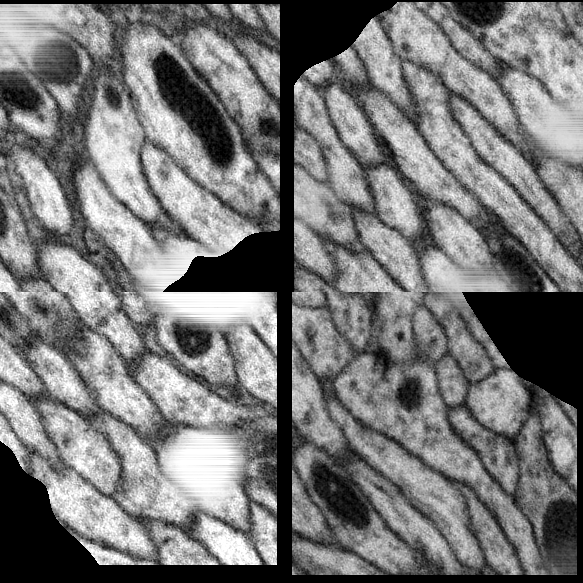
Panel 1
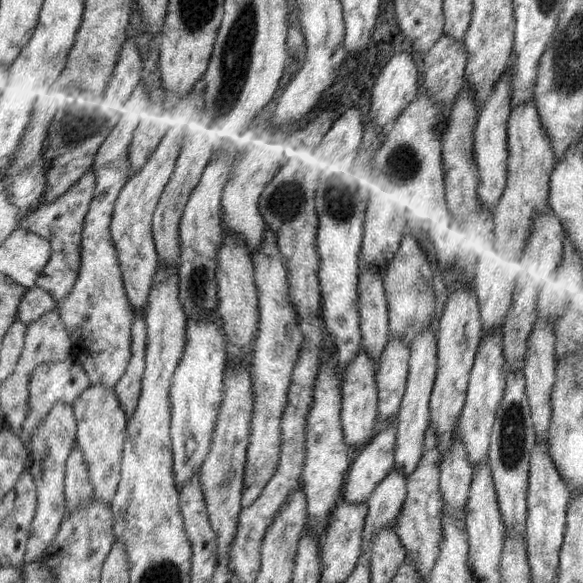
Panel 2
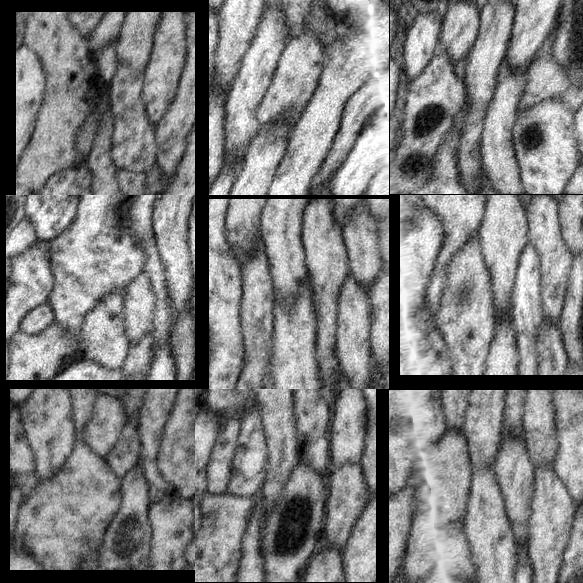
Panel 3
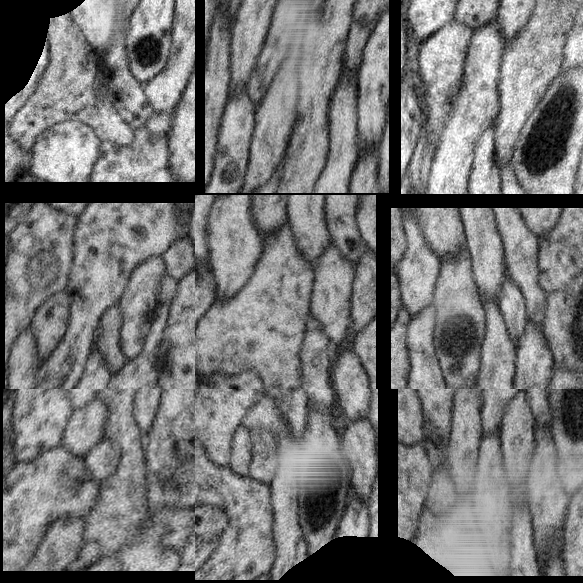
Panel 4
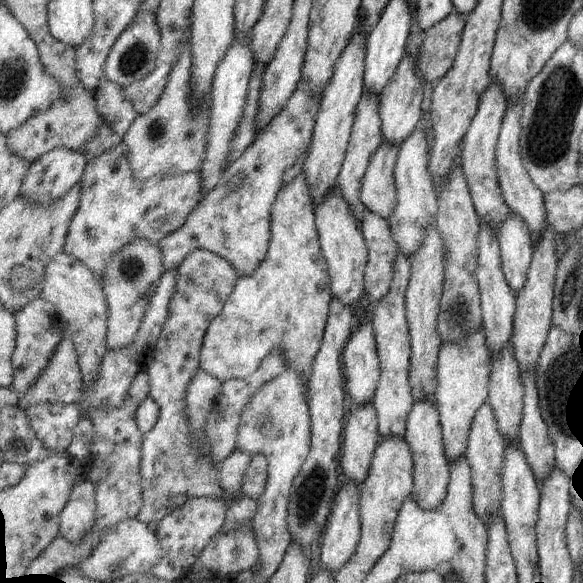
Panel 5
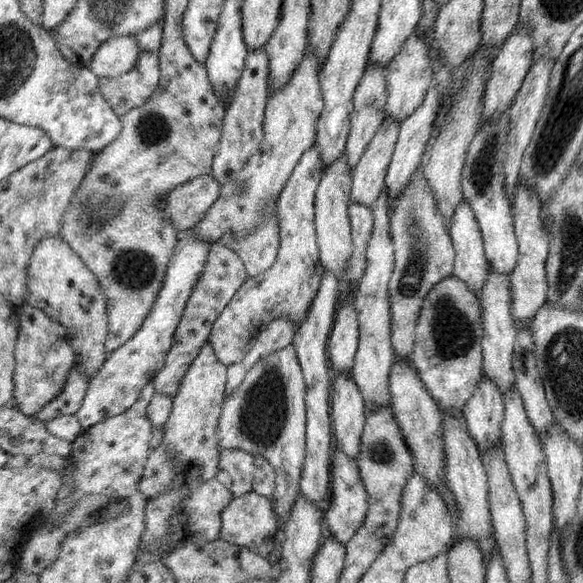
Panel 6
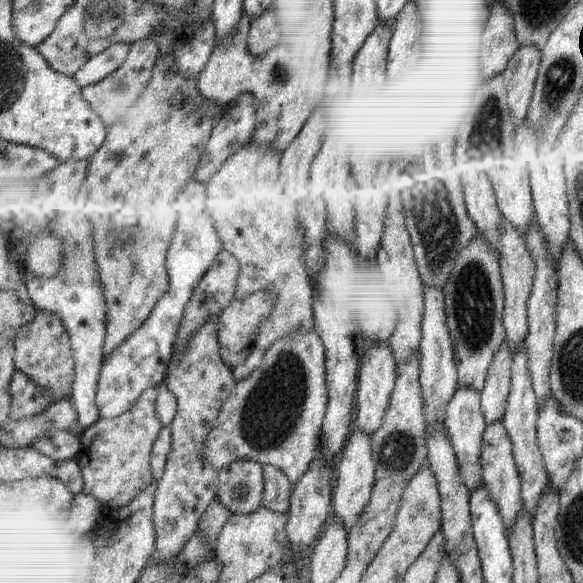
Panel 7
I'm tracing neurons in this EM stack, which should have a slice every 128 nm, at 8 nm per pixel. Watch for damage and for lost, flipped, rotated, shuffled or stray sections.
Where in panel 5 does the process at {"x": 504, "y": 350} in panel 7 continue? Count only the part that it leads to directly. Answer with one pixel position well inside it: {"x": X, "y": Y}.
{"x": 487, "y": 450}

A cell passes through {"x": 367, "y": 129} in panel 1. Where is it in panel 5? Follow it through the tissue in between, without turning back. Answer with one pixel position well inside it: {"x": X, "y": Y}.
{"x": 362, "y": 438}

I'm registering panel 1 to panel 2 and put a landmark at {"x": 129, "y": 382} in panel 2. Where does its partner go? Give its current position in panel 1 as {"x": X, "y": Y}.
{"x": 329, "y": 391}

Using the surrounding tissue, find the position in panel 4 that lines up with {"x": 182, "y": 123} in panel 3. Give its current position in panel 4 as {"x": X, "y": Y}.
{"x": 171, "y": 101}

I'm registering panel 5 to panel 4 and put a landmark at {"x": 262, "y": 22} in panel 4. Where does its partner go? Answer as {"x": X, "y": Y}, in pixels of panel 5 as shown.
{"x": 255, "y": 22}

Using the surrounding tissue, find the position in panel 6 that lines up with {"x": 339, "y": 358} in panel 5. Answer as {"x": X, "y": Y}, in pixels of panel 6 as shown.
{"x": 321, "y": 358}

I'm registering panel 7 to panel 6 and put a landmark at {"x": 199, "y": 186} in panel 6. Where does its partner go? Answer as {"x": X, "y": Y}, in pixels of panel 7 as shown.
{"x": 183, "y": 188}

